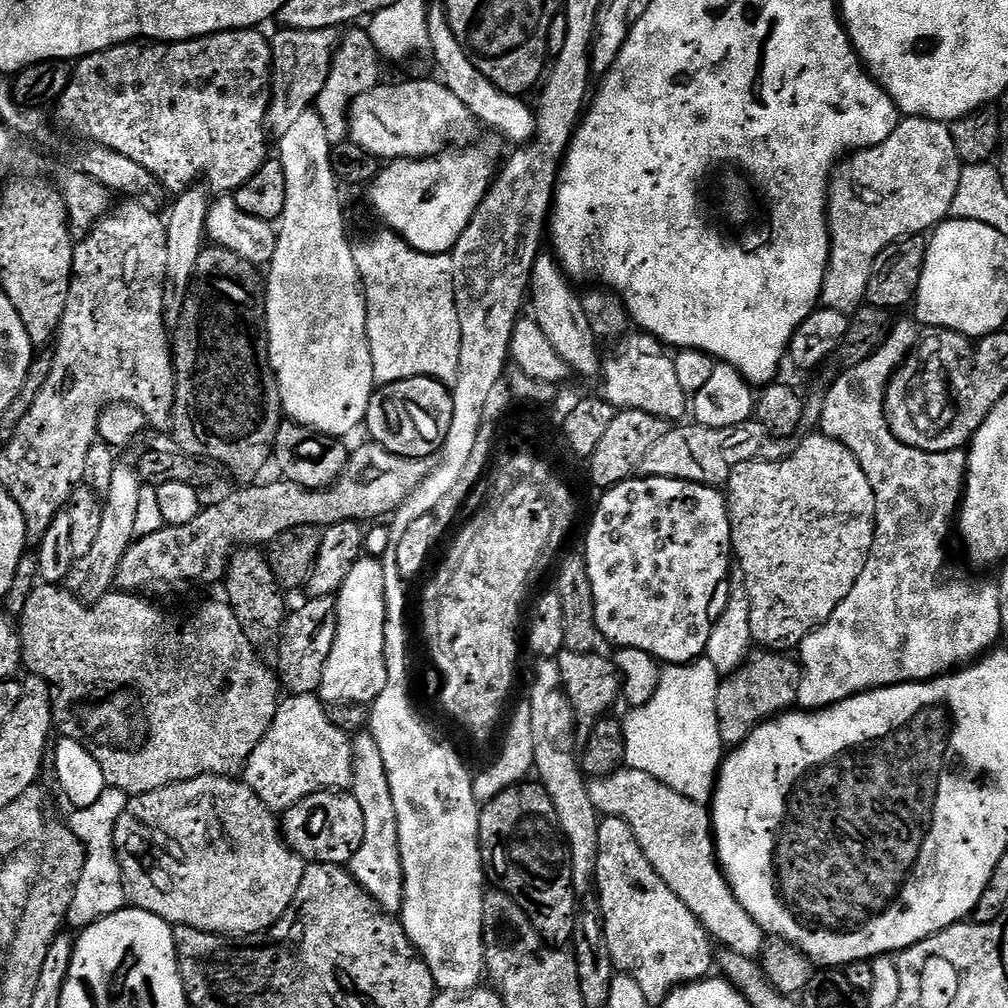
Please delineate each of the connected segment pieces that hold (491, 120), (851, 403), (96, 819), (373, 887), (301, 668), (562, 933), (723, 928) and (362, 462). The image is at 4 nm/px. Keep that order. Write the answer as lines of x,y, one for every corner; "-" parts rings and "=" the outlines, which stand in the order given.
429,3
428,25
430,26
430,57
432,56
437,70
440,71
438,73
440,83
446,86
446,90
450,90
450,94
454,94
454,98
458,98
458,102
462,102
462,106
466,106
473,121
480,123
481,120
484,124
493,124
494,127
501,128
512,146
528,144
536,135
535,111
531,107
528,109
521,97
511,96
498,90
498,86
494,86
494,82
490,82
490,78
486,78
486,74
478,70
476,63
468,57
468,51
462,46
462,42
458,42
443,3
=
915,319
900,320
891,325
890,331
880,342
880,347
874,350
858,366
845,368
839,373
840,377
829,386
828,392
823,393
824,405
818,425
819,431
825,436
834,438
858,458
858,466
862,466
862,474
870,478
870,490
874,490
874,502
876,503
876,533
874,534
874,546
872,557
866,562
866,570
858,574
858,582
854,582
854,590
842,598
838,610
830,614
830,618
821,628
816,628
801,642
798,649
798,663
800,665
800,685
798,686
798,698
796,704
804,710
819,710
829,708
832,704
842,702
846,698
856,696
859,692
870,692
873,688
889,688
895,684
910,684
932,680
936,676
945,675
961,666
967,666
977,658
983,657
993,647
992,643
1002,636
1002,612
1000,610
1000,586
999,583
988,580
980,580
977,584
971,584
968,580
951,580
944,576
944,543
948,540
948,527
953,527
958,516
958,509
962,499
962,489
966,483
966,456
963,451
958,452
923,452
914,446
906,446
890,430
884,413
884,395
888,384
892,381
892,374
904,362
904,358
912,353
916,341
920,339
922,332
=
105,787
102,797
93,806
75,809
68,818
68,825
73,834
84,844
85,860
82,875
75,886
74,899
67,912
66,922
75,930
83,930
102,917
120,912
128,902
124,875
117,862
116,848
113,845
113,832
116,821
129,802
127,793
117,788
=
364,730
352,740
352,797
362,806
366,818
366,834
358,854
354,854
350,871
352,877
380,903
386,912
399,913
404,903
404,875
400,865
398,846
398,822
394,814
394,798
390,798
390,782
386,778
386,766
382,762
382,750
374,742
371,731
=
331,596
305,599
300,612
287,617
279,637
280,657
274,663
278,679
289,693
307,696
315,693
322,682
322,670
326,658
330,658
330,646
334,646
336,633
336,601
=
530,783
515,784
481,807
480,853
491,883
508,892
526,910
543,940
564,946
576,933
578,911
578,893
572,885
572,857
550,794
543,784
=
627,766
612,776
593,779
588,793
597,813
625,820
650,866
654,866
662,882
686,902
717,945
724,944
720,946
727,951
753,958
761,955
766,933
732,893
724,869
716,859
712,813
705,805
678,794
678,790
670,790
670,786
658,782
658,778
650,778
650,774
=
367,442
351,449
348,463
342,474
327,488
303,488
297,484
279,482
280,484
260,484
240,486
237,492
229,494
225,500
205,507
194,518
194,522
173,524
158,530
154,534
136,538
126,550
122,562
118,566
115,587
122,592
139,593
140,588
148,588
151,584
184,584
187,580
201,580
204,584
223,581
228,570
228,559
232,553
245,546
267,546
274,538
278,538
286,530
298,526
314,526
321,530
341,524
347,520
365,522
376,520
379,516
391,517
418,490
418,486
432,473
434,464
431,459
406,458
383,448
381,444

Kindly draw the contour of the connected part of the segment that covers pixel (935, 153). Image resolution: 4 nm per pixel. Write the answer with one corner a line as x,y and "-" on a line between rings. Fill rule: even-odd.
924,116
901,119
886,142
873,148
861,148
841,159
828,182
828,229
832,249
820,304
845,314
851,314
861,307
865,303
870,270
874,270
874,262
885,246
905,240
908,236
927,233
949,219
954,194
958,194
961,167
962,161
954,146
951,127
939,120
927,120

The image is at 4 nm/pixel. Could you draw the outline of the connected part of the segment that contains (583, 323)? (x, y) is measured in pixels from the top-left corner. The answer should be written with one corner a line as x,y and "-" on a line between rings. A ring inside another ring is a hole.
552,254
537,256
532,267
532,283
530,285
531,319
541,328
549,339
550,346
559,354
568,368
580,376
601,375
602,355
593,330
590,330
589,319
583,309
581,297
571,288
569,277
564,275
560,261
-
569,284
569,285
568,285

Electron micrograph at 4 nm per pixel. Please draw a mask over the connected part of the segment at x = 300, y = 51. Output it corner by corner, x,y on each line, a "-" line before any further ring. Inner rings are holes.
284,28
271,37
272,46
272,100
268,103
268,123
271,135
278,138
290,130
290,125
315,105
322,86
330,74
332,54
342,39
341,33
334,28
303,32

